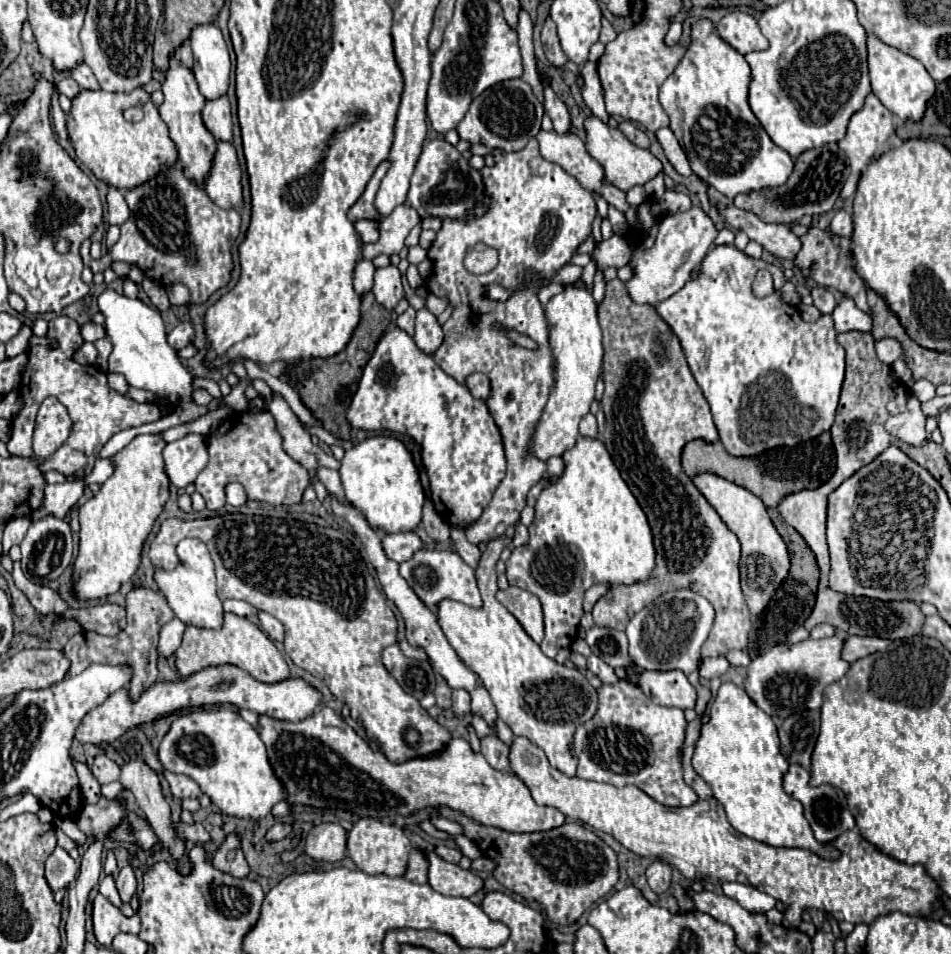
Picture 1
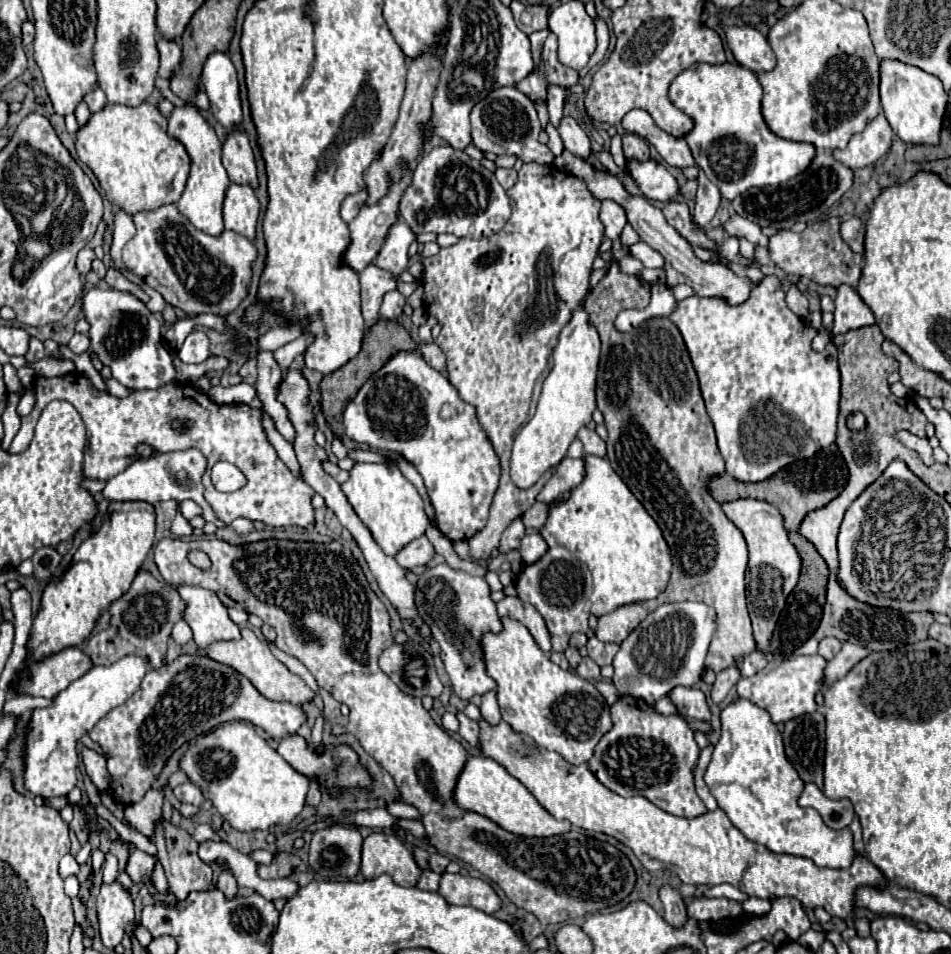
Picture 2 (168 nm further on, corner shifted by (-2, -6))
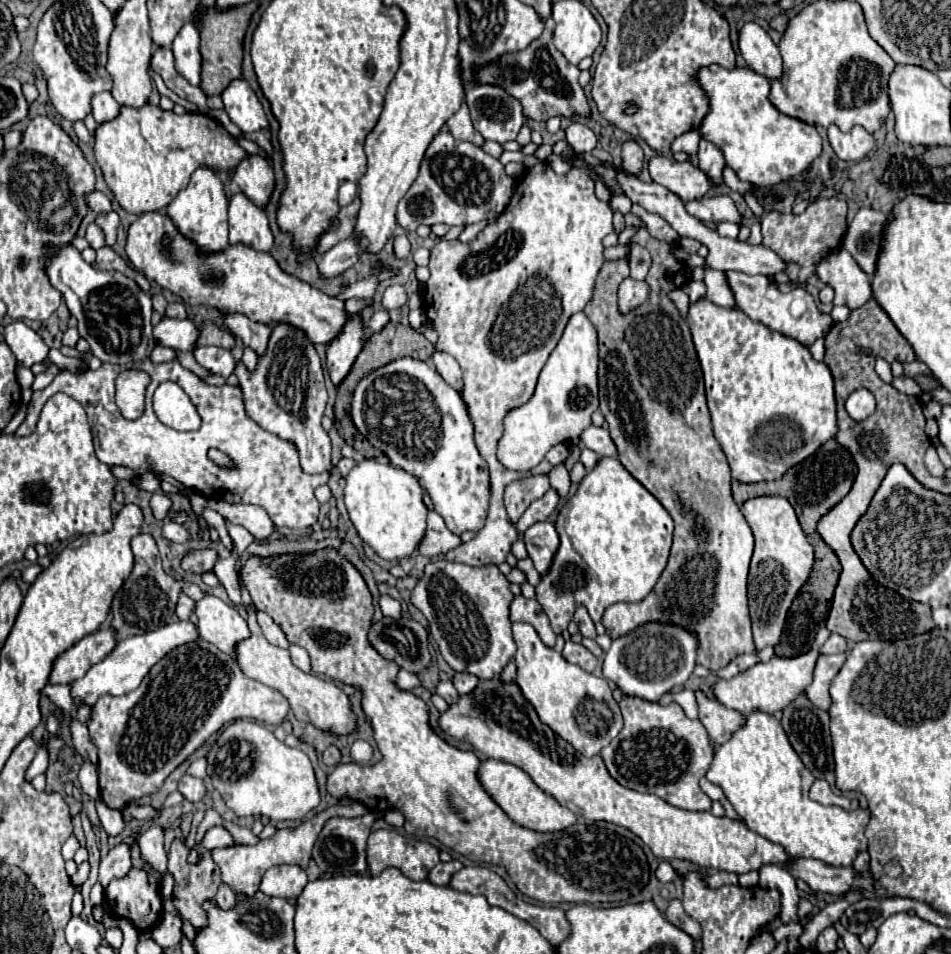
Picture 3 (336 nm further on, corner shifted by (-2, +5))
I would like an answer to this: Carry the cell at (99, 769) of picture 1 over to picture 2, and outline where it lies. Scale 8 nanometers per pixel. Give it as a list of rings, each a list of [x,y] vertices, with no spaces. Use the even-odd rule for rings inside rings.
[[[84,747],[82,749],[82,763],[84,763],[84,769],[86,769],[88,777],[98,787],[98,791],[100,793],[108,791],[108,769],[106,769],[104,757],[98,751]]]

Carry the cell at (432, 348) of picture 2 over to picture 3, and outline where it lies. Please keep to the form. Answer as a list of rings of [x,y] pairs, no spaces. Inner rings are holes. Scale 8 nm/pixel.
[[[434,350],[430,360],[432,360],[434,368],[440,372],[440,376],[442,376],[452,388],[456,388],[456,390],[460,392],[460,390],[462,390],[462,372],[460,372],[458,362],[456,362],[452,356],[448,356],[446,352],[440,352],[440,350]]]

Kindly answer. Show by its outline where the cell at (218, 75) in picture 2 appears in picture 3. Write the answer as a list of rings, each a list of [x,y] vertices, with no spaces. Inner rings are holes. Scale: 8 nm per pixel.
[[[244,78],[232,80],[224,88],[220,98],[224,102],[226,114],[242,132],[254,132],[268,126],[262,104],[258,102],[254,90],[248,86]]]

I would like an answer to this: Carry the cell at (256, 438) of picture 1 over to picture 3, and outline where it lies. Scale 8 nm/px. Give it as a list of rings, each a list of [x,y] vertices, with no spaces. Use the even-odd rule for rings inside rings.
[[[146,360],[146,362],[132,362],[128,366],[104,364],[102,370],[86,368],[80,372],[60,370],[48,388],[32,394],[32,400],[28,402],[28,408],[26,408],[26,418],[14,432],[16,436],[28,436],[34,432],[42,406],[56,392],[66,392],[84,406],[90,428],[92,428],[92,436],[100,444],[100,448],[96,448],[96,456],[100,462],[108,466],[118,464],[134,472],[156,470],[164,476],[172,476],[180,480],[184,486],[200,492],[202,496],[218,498],[228,504],[256,504],[268,512],[268,516],[272,518],[276,526],[308,528],[318,522],[320,504],[314,496],[314,490],[320,484],[328,484],[330,474],[314,474],[314,476],[304,474],[298,464],[298,454],[296,454],[294,444],[280,440],[272,432],[266,432],[246,414],[240,386],[228,386],[228,384],[210,386],[202,382],[196,374],[186,370],[178,360],[164,362],[164,364],[154,364],[152,360]],[[128,368],[148,372],[148,376],[152,378],[146,388],[144,414],[136,420],[124,420],[114,400],[116,376]],[[166,380],[182,384],[182,390],[190,396],[192,404],[200,412],[200,418],[202,418],[200,430],[178,432],[174,428],[164,426],[156,418],[152,410],[152,394]],[[208,448],[218,448],[224,454],[228,454],[236,462],[236,468],[234,470],[218,468],[214,462],[208,460],[206,456]]]

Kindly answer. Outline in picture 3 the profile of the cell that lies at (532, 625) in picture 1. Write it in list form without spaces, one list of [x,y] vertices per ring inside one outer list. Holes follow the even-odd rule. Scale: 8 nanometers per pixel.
[[[514,596],[512,604],[510,604],[510,620],[512,622],[522,620],[522,622],[532,624],[536,628],[538,636],[542,638],[542,642],[546,646],[554,646],[556,634],[552,632],[548,616],[542,612],[542,608],[540,608],[540,604],[536,600],[524,598],[524,596]]]

